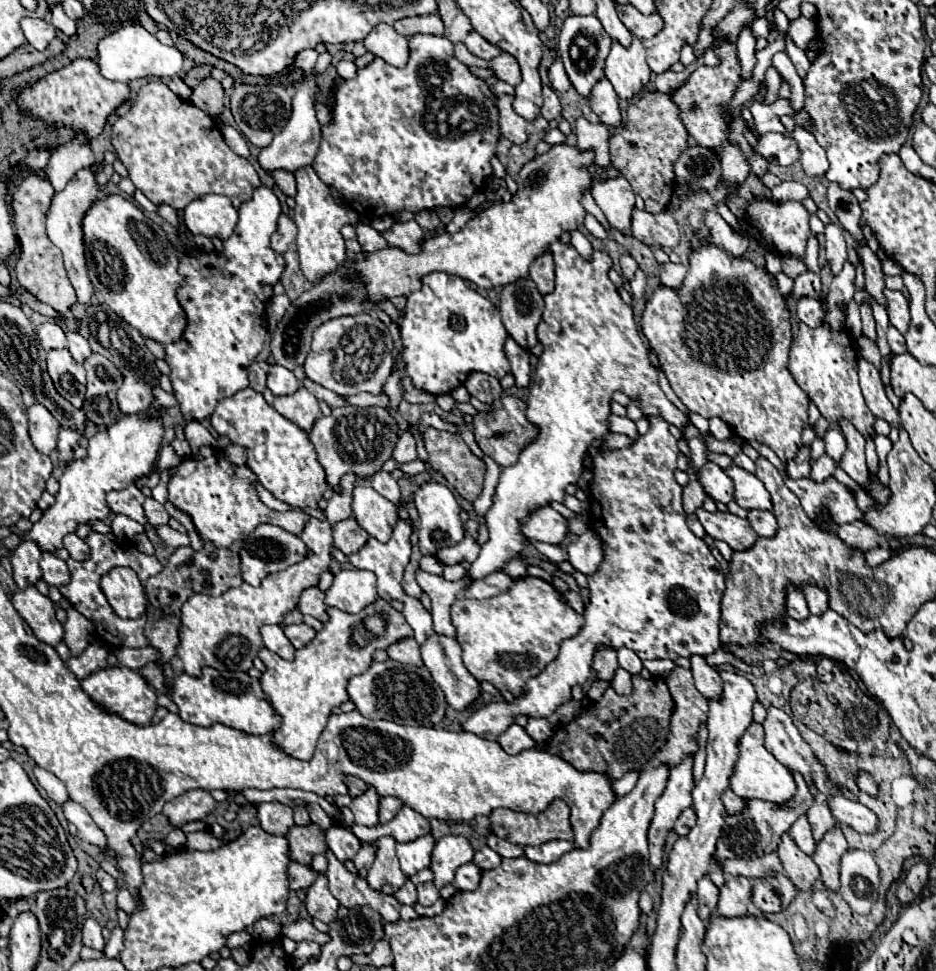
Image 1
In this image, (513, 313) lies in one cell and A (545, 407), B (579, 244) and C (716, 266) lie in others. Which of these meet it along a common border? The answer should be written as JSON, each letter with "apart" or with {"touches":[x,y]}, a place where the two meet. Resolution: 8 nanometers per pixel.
{"A":{"touches":[540,318]},"B":"apart","C":"apart"}

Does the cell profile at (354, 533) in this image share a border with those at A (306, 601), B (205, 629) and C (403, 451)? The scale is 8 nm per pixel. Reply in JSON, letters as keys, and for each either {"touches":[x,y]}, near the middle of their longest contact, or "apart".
{"A":"apart","B":{"touches":[332,536]},"C":"apart"}

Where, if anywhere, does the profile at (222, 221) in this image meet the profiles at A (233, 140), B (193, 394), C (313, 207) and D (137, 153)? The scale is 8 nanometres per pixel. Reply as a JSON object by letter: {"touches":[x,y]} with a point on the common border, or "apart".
{"A":"apart","B":{"touches":[235,227]},"C":"apart","D":{"touches":[213,193]}}

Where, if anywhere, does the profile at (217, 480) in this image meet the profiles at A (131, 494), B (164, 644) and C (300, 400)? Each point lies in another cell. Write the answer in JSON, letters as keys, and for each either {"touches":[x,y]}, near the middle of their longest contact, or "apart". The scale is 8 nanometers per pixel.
{"A":"apart","B":{"touches":[217,545]},"C":"apart"}

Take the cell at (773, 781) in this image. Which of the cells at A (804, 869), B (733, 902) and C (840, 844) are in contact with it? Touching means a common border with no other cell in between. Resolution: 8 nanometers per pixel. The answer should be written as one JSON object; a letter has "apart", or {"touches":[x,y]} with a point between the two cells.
{"A":"apart","B":"apart","C":"apart"}

